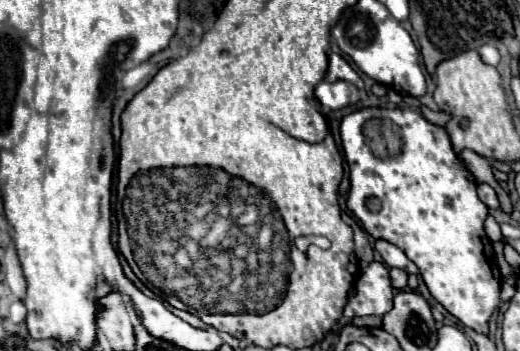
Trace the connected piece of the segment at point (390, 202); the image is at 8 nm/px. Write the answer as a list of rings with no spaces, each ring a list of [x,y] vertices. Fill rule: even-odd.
[[[361,108],[341,120],[341,140],[351,178],[351,192],[347,198],[349,210],[361,220],[363,228],[373,238],[383,238],[397,244],[417,264],[431,296],[447,312],[459,318],[467,328],[487,334],[489,318],[501,302],[501,276],[495,264],[491,268],[489,260],[493,258],[493,248],[483,228],[489,208],[479,200],[475,182],[467,178],[465,168],[459,164],[447,130],[427,122],[421,112],[411,108],[377,108],[377,112],[371,108]],[[369,116],[385,116],[385,120],[393,122],[381,122],[377,118],[369,120]]]

